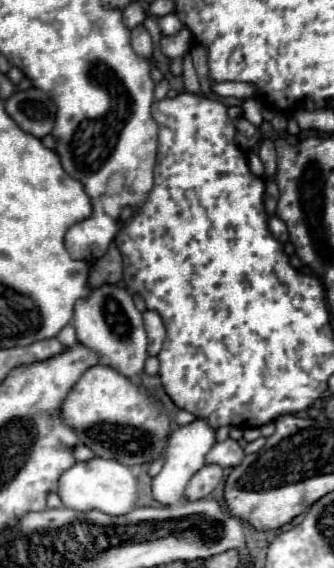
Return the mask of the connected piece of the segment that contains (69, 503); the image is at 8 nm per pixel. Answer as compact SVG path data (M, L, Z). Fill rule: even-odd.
M94 456L86 462L76 462L72 468L68 468L60 480L58 480L58 496L66 508L74 510L102 510L112 516L126 514L134 508L134 502L138 498L138 482L132 470L118 460L108 460Z

